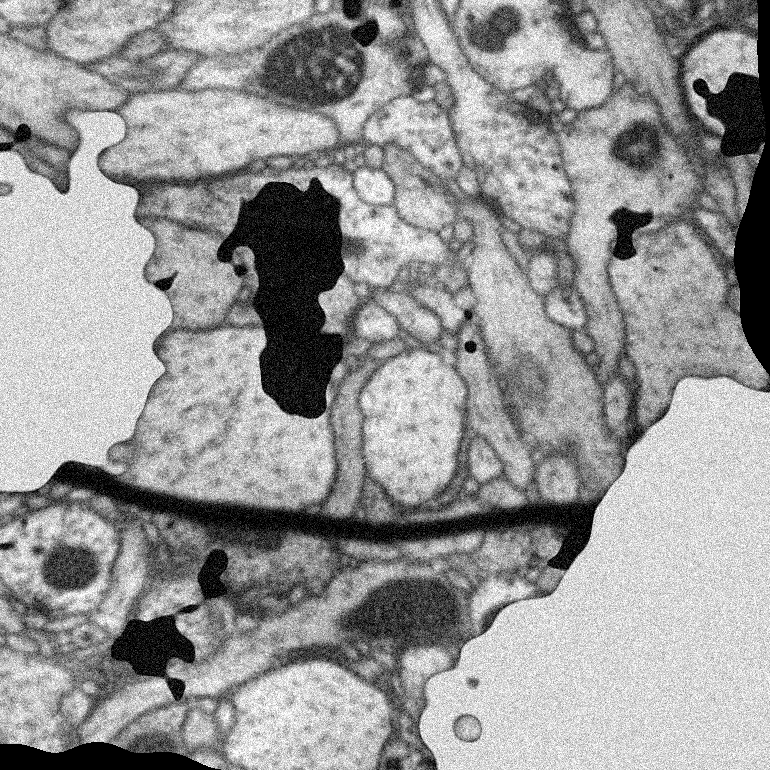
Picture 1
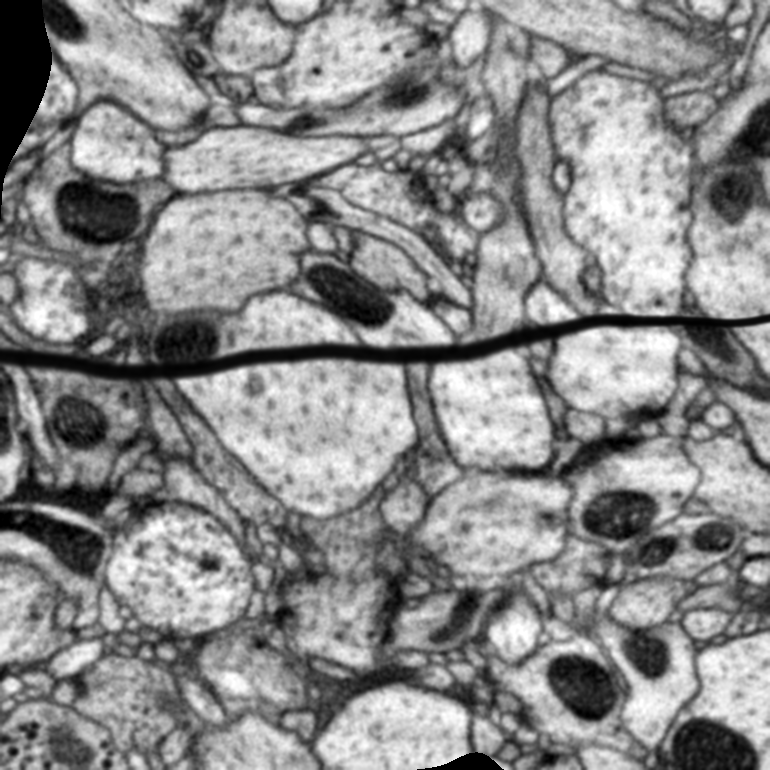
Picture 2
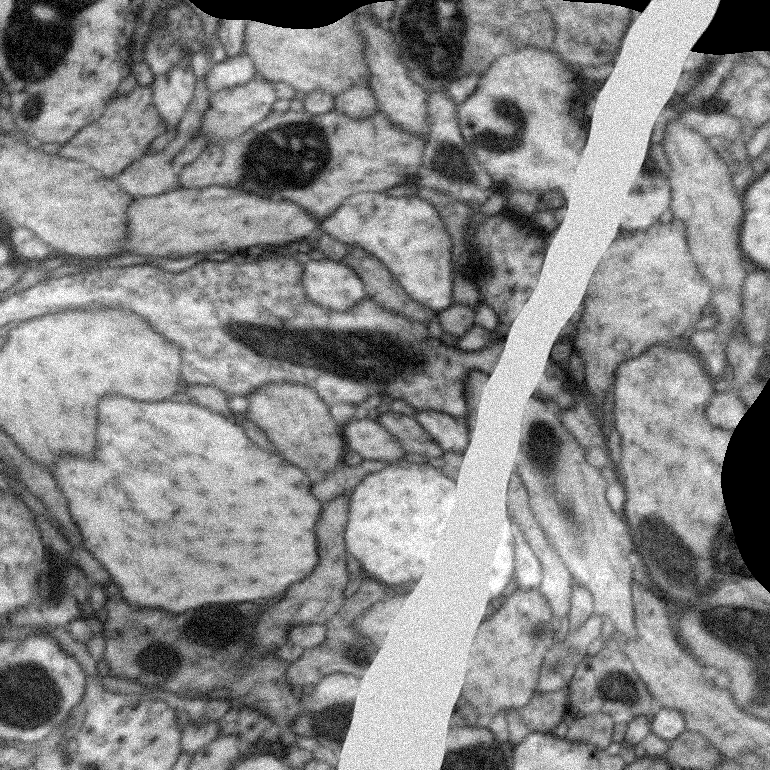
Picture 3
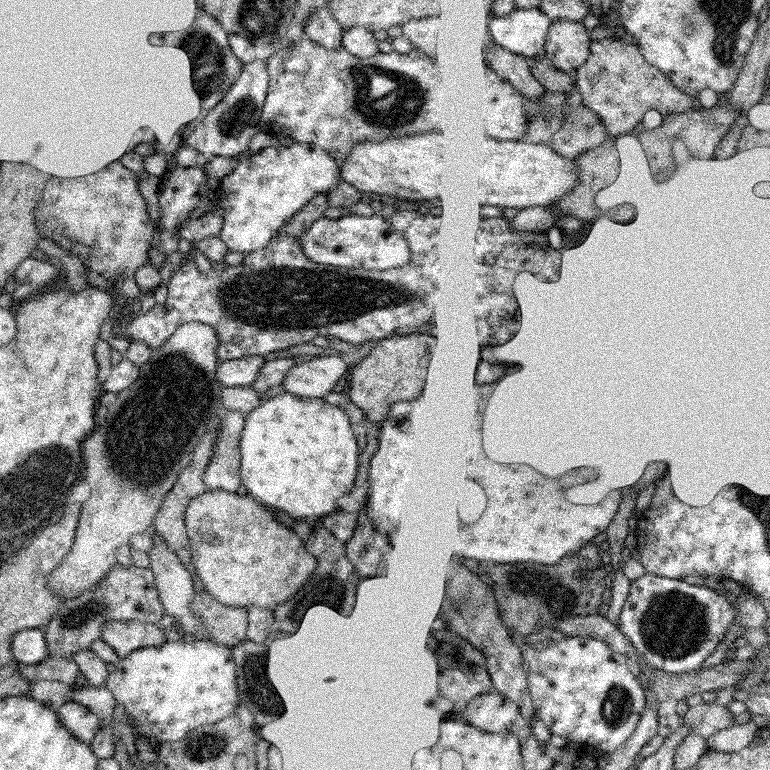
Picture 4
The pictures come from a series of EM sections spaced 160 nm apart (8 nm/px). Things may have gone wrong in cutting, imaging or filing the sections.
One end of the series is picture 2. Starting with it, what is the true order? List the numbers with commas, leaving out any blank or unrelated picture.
2, 1, 3, 4

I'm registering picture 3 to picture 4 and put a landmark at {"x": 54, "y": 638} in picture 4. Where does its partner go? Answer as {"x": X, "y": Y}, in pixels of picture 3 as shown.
{"x": 657, "y": 718}

